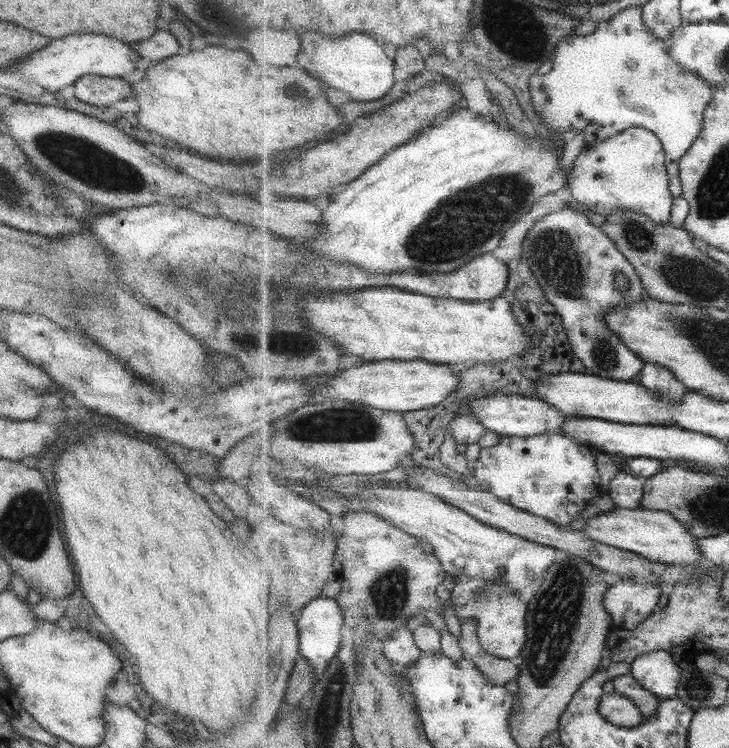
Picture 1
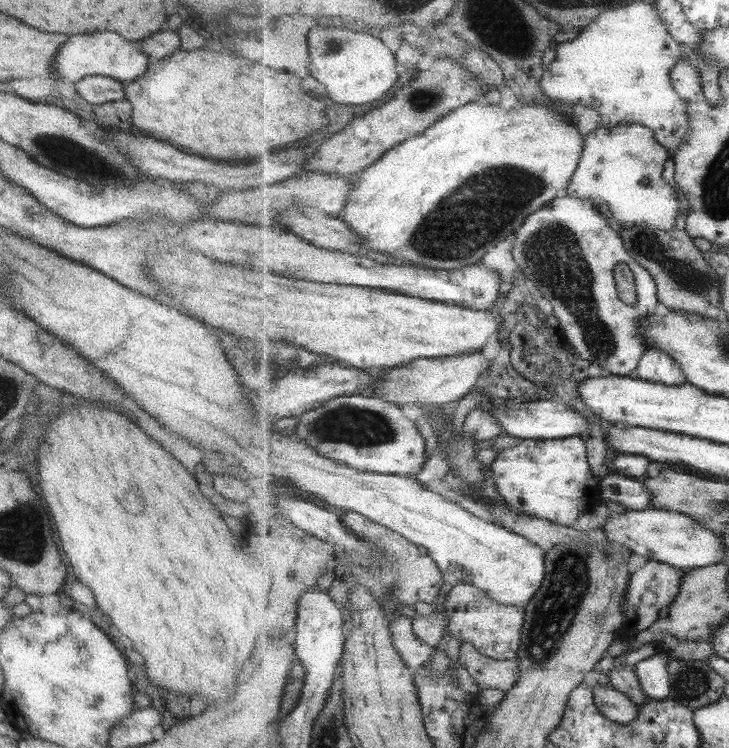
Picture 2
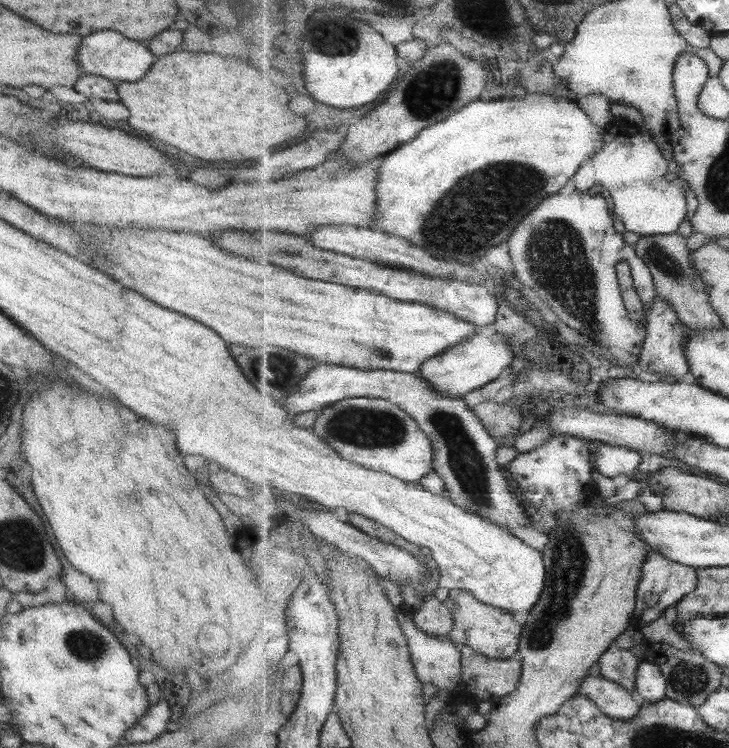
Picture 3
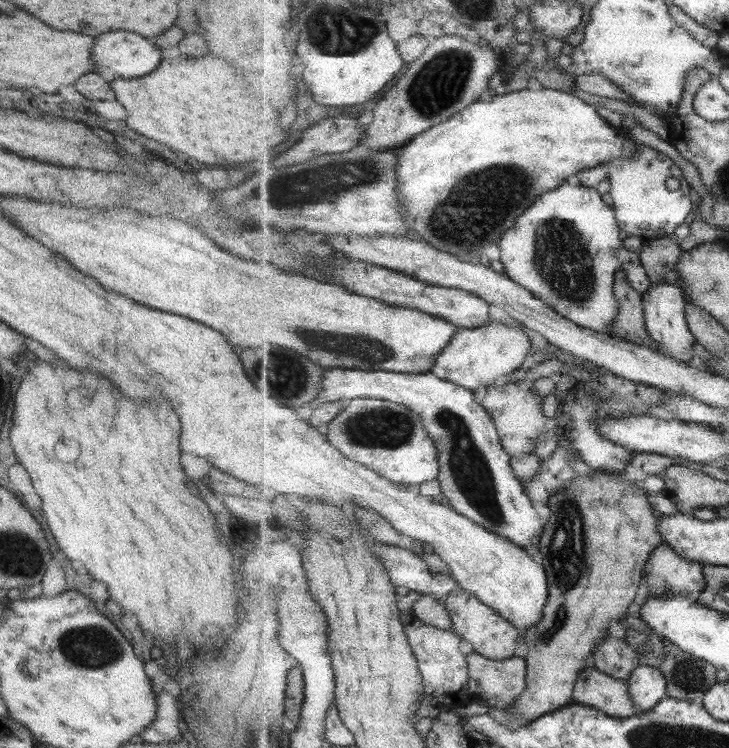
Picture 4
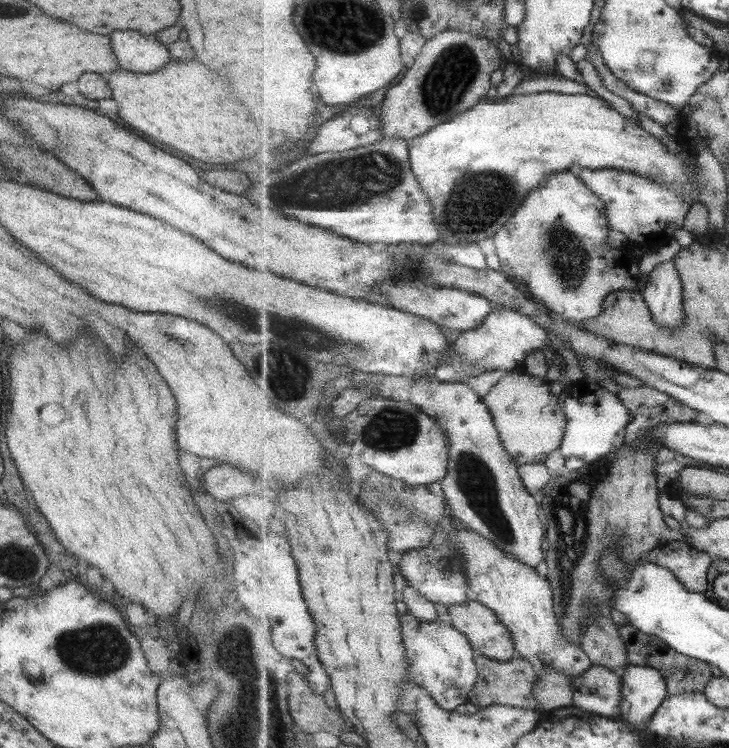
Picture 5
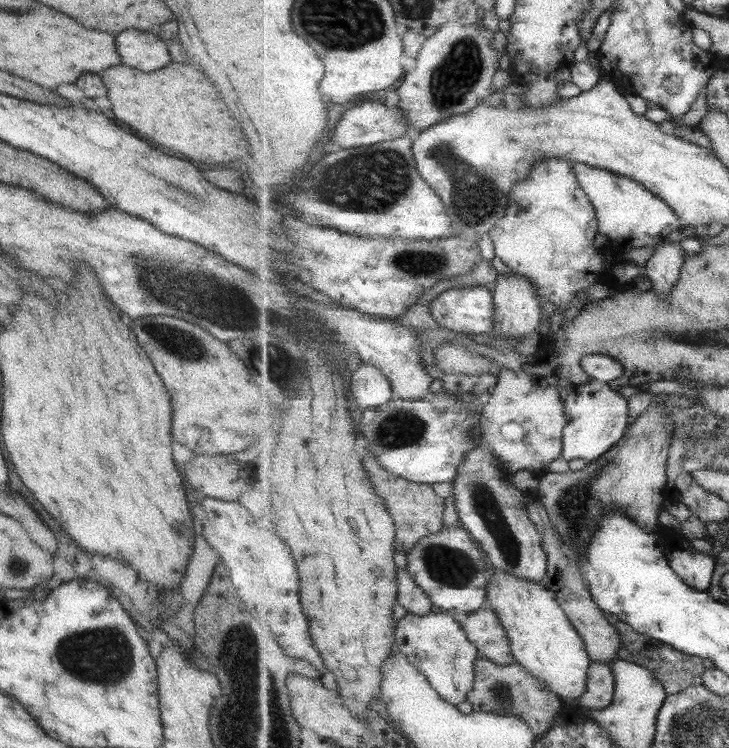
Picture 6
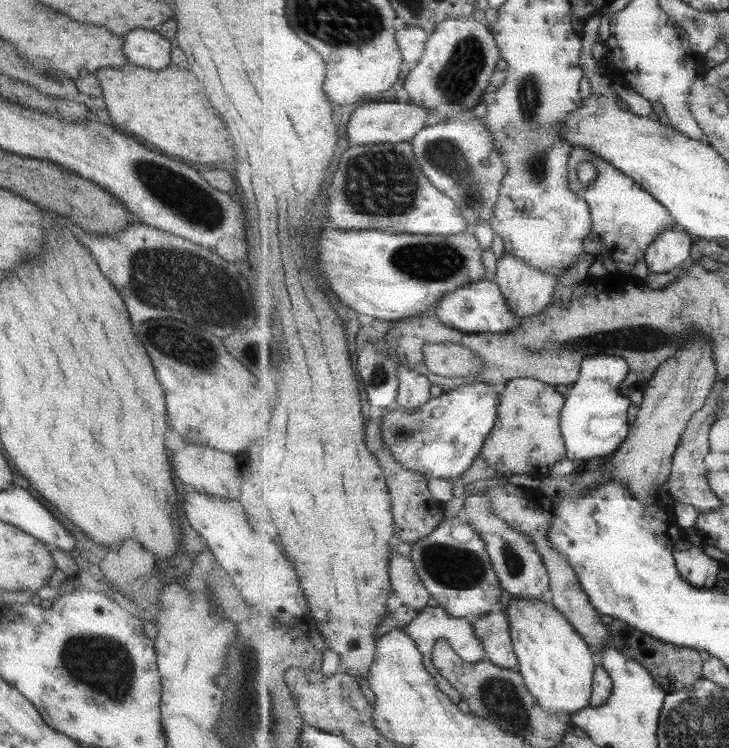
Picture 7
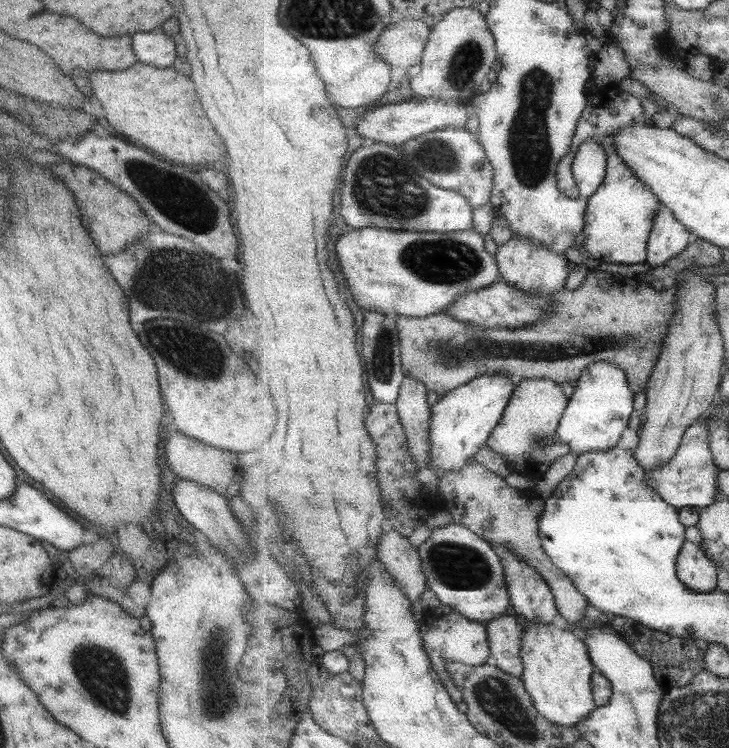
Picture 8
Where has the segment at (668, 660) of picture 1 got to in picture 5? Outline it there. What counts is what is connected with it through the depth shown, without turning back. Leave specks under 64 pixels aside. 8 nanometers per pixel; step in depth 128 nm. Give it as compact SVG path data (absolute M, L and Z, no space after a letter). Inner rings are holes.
M629 665L623 682L621 716L635 732L641 732L670 695L668 682L657 668Z

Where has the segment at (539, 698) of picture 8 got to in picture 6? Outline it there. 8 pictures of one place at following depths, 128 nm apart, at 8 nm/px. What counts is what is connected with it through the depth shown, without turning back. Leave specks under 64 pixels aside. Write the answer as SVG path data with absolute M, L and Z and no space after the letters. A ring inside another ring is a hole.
M491 564L490 567L488 601L510 636L516 662L523 664L531 676L543 682L545 690L557 694L566 705L578 704L587 692L587 672L592 660L583 637L559 604L555 592L542 583L527 582Z

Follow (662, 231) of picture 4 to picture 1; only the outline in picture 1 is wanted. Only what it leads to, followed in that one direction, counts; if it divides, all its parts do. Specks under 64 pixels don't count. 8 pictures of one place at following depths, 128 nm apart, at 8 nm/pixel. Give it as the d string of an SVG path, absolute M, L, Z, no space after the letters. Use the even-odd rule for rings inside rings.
M631 127L607 140L587 144L569 176L566 189L593 213L603 216L619 210L641 212L657 224L671 220L673 194L662 140L651 129Z

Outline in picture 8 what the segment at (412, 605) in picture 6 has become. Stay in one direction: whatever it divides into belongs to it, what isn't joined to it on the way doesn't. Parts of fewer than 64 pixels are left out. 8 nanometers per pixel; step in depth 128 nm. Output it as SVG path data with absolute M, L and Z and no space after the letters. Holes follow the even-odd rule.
M388 528L379 543L378 560L412 602L420 601L421 594L429 586L419 551L411 546L406 536L394 528Z

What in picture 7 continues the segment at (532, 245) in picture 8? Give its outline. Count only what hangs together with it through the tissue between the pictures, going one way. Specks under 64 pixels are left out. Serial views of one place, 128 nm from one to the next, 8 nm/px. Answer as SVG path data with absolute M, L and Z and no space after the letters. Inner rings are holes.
M513 253L503 254L498 258L495 282L499 285L499 289L503 291L503 297L509 302L509 307L514 310L518 321L522 321L529 316L542 314L555 300L553 294L555 294L559 280L561 280L561 271L555 271L555 273L539 271L533 265L529 265L525 259L521 259Z

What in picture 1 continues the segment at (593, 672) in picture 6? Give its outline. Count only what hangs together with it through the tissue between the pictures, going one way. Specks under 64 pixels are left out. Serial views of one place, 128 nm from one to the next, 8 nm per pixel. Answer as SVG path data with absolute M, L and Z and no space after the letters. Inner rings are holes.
M616 690L603 695L599 712L611 721L611 724L625 728L633 728L645 723L645 716L638 705Z

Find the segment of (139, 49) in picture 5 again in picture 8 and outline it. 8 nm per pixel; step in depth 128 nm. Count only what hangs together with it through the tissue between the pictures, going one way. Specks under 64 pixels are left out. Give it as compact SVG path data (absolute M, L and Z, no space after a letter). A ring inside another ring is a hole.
M155 32L133 34L133 52L137 62L154 67L171 67L175 58L175 44L169 36Z

